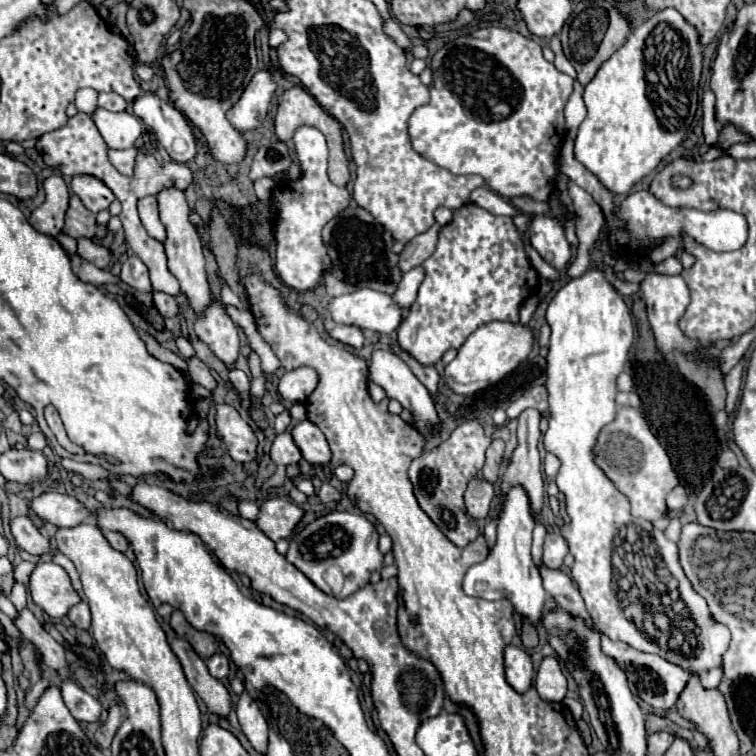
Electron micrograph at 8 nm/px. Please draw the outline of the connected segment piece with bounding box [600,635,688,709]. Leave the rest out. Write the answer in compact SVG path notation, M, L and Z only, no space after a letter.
M600 635L600 637L602 637L602 653L612 657L620 667L624 667L626 677L628 677L628 687L632 689L634 697L640 697L640 701L652 709L672 709L676 705L680 691L684 689L684 683L688 681L688 673L682 667L668 663L660 655L638 651L620 641L610 641L606 635Z

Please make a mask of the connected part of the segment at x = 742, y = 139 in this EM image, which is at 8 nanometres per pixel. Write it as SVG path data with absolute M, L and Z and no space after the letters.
M730 125L720 129L720 147L728 147L732 143L746 143L746 141L748 141L748 137Z

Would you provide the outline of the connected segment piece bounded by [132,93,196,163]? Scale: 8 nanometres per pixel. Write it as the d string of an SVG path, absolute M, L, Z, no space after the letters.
M144 93L134 101L134 115L158 137L160 145L178 163L188 163L196 155L196 141L184 115L154 93Z

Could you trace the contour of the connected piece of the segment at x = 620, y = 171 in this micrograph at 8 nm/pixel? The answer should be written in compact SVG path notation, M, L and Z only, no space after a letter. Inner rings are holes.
M676 9L654 13L628 35L624 45L598 69L584 89L588 115L574 145L574 157L598 177L612 195L626 195L674 151L692 125L698 105L702 45L696 29ZM648 43L648 81L644 45Z

